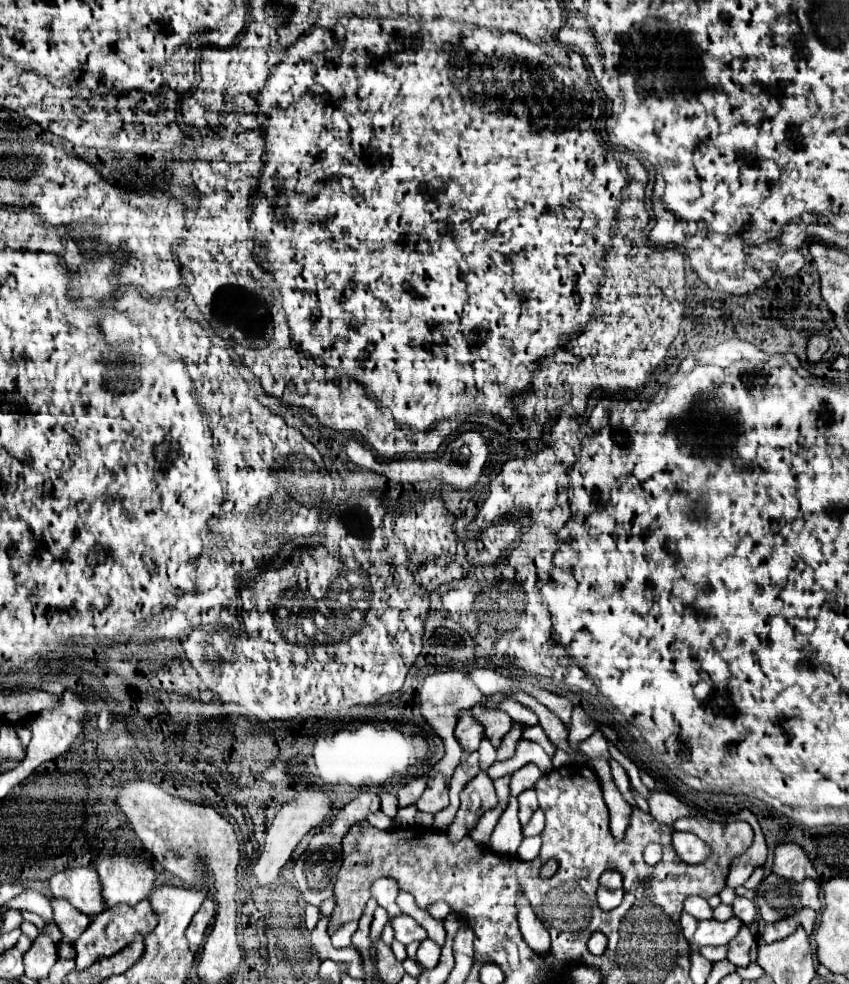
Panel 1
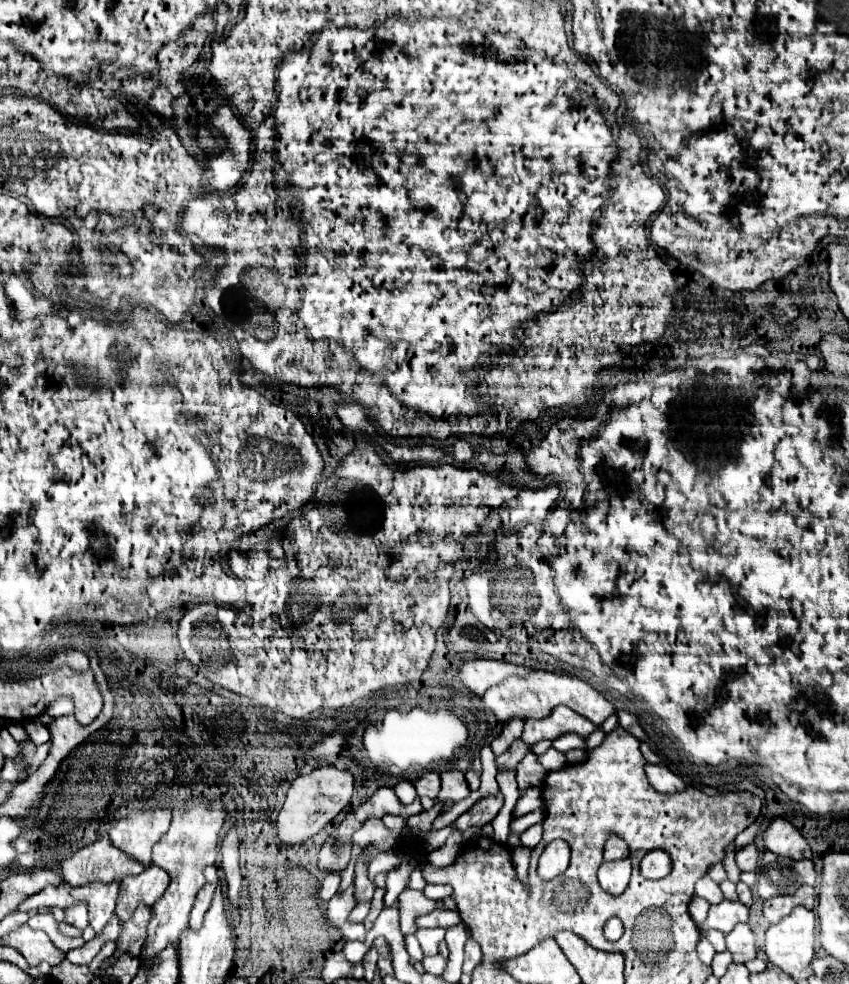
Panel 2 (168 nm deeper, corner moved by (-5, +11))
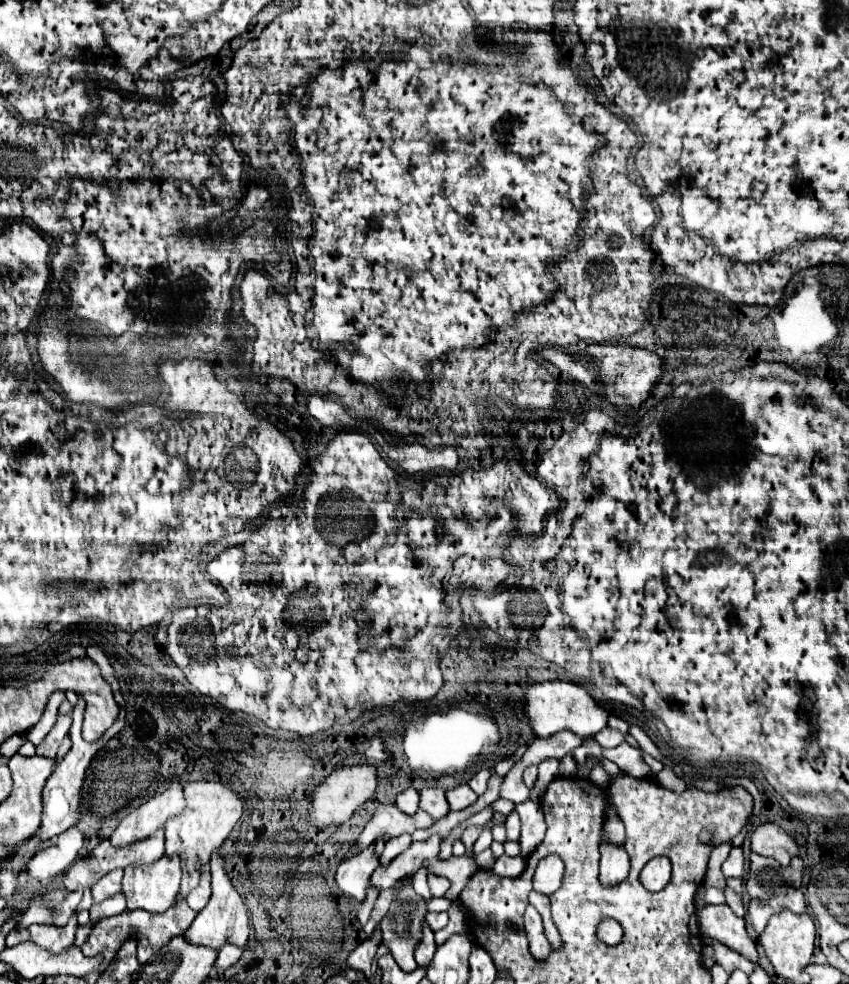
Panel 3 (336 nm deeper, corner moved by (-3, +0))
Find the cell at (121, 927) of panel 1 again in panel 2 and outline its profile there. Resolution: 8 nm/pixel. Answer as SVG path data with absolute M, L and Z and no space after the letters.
M149 866L141 872L141 876L127 876L119 886L119 918L127 920L133 916L135 908L143 902L153 906L169 886L169 874L161 868Z

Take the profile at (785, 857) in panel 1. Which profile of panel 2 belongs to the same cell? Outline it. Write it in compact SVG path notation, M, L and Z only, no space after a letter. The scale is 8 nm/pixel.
M773 818L769 822L769 826L763 830L763 842L771 852L783 858L793 858L793 860L813 858L813 852L807 840L785 818Z

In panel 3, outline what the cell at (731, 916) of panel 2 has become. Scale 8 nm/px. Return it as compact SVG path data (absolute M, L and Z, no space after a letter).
M707 905L697 911L699 929L703 937L717 939L733 951L739 951L751 961L757 961L753 939L745 931L745 919L737 917L727 905Z

